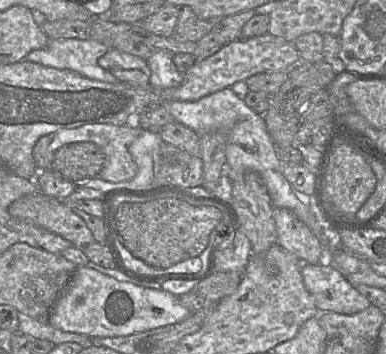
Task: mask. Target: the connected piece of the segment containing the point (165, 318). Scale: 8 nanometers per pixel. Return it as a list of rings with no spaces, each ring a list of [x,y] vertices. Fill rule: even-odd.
[[[78,267],[66,288],[56,301],[48,323],[62,331],[84,334],[89,337],[128,336],[162,326],[178,323],[191,312],[181,305],[178,297],[162,289],[153,289],[131,282],[118,281],[89,267]]]

